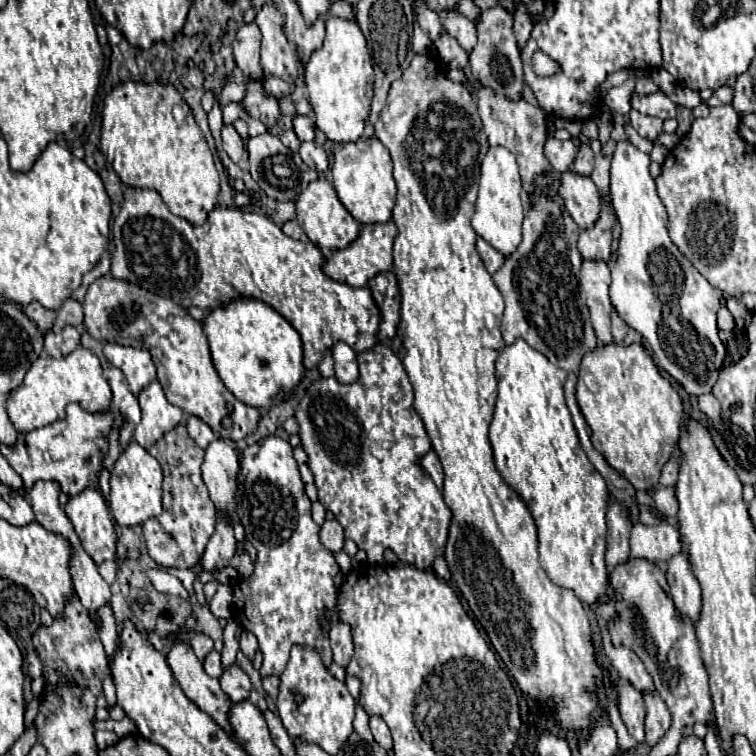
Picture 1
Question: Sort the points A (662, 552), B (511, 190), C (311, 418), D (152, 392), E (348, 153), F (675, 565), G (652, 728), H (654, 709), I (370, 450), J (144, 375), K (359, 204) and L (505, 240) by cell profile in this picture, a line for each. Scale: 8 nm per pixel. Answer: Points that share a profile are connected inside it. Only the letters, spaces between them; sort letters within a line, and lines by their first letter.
A
B L
C I
D
E K
F
G H
J

